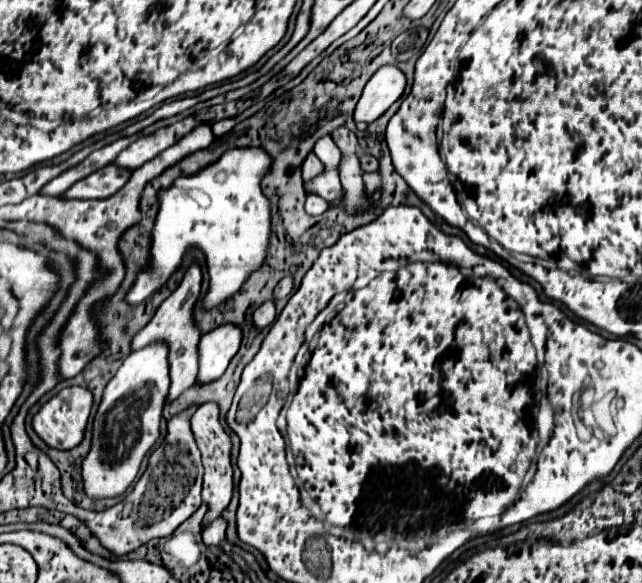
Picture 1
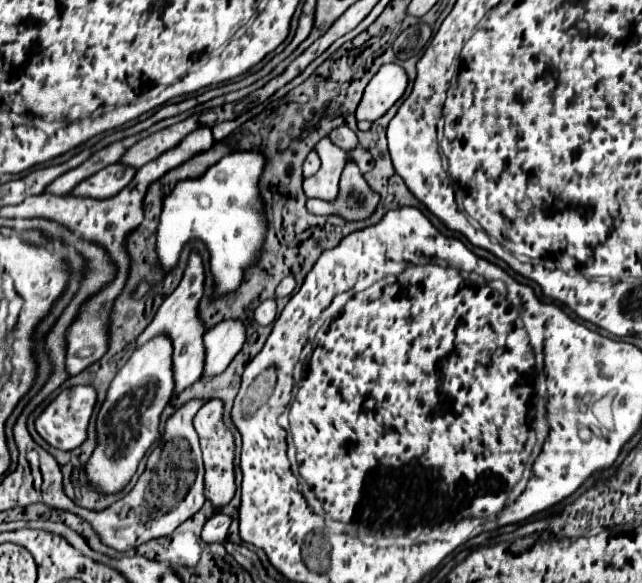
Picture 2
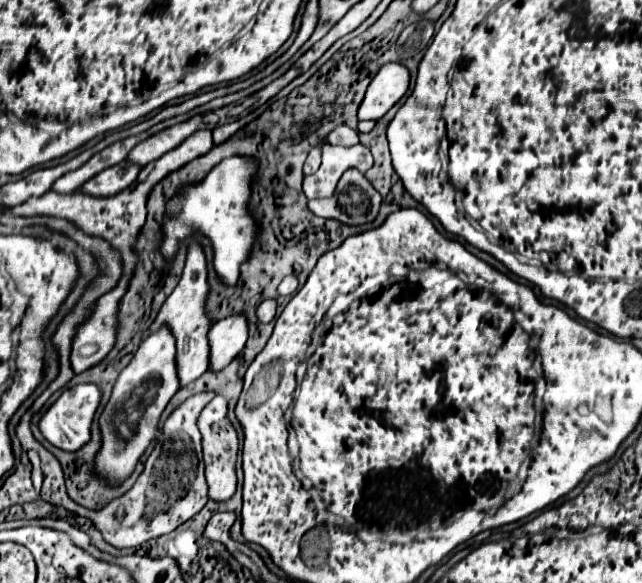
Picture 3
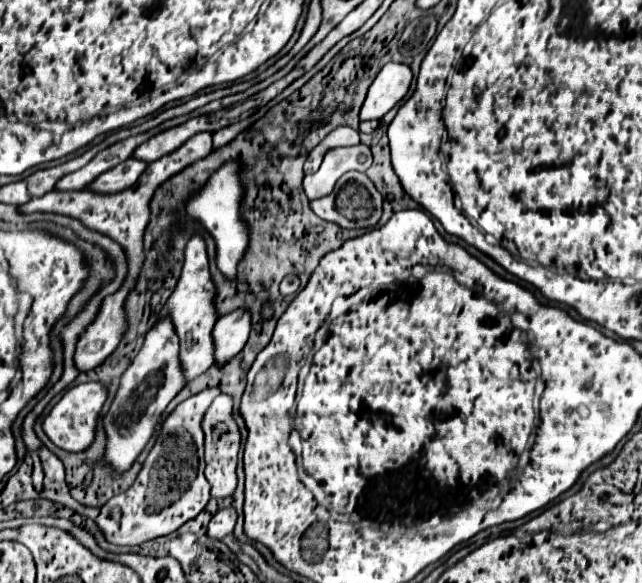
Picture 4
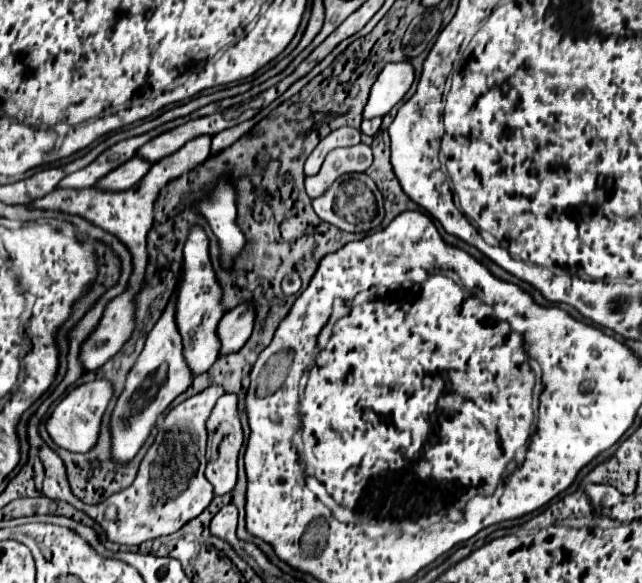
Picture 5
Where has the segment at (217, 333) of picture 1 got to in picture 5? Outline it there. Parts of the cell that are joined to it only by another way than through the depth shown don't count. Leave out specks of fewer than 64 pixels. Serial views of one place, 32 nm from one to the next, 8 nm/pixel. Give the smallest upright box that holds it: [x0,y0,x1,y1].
[218,302,256,356]

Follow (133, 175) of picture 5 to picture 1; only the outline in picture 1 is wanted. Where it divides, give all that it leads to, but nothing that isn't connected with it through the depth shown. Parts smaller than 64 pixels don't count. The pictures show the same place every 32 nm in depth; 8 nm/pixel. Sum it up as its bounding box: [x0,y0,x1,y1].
[64,164,132,200]

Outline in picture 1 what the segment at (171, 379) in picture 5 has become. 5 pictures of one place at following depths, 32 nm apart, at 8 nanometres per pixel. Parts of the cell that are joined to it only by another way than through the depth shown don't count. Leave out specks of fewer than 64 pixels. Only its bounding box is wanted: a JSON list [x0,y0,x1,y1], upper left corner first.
[82,340,170,498]

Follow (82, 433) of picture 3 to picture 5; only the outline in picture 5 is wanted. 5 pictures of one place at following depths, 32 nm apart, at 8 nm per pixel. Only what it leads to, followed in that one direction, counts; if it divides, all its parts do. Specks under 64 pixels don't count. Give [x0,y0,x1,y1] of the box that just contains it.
[46,380,114,452]

